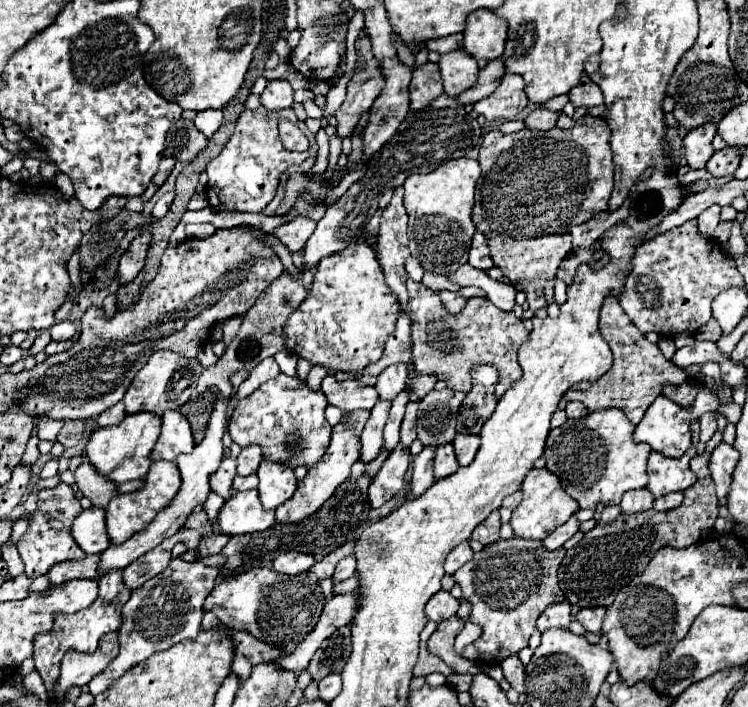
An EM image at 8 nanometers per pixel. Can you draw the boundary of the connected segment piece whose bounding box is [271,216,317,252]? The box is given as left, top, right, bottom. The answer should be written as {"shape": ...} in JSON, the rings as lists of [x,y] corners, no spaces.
{"shape":[[[299,216],[299,218],[295,218],[295,220],[291,220],[291,222],[275,228],[271,234],[273,234],[277,240],[281,240],[291,252],[297,252],[297,250],[301,250],[301,248],[305,246],[305,242],[307,242],[309,236],[313,234],[315,226],[317,226],[317,224],[315,224],[313,220]]]}

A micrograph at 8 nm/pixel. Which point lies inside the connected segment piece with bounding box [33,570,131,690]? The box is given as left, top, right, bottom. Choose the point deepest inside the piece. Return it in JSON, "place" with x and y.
{"place":[81,631]}

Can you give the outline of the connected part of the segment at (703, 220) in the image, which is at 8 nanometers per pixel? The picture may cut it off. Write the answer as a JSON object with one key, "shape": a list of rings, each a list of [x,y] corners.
{"shape":[[[709,206],[703,214],[699,214],[699,232],[701,232],[701,236],[713,238],[713,230],[719,224],[719,214],[721,214],[719,206]]]}

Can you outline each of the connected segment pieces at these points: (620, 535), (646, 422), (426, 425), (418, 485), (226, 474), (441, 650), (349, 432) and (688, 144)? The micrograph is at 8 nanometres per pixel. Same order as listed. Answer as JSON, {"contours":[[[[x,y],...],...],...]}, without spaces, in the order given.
{"contours":[[[[717,412],[717,432],[713,438],[707,442],[705,454],[695,456],[691,460],[691,470],[697,476],[695,486],[687,488],[685,500],[679,508],[667,510],[667,512],[657,512],[657,510],[647,510],[641,514],[631,514],[631,516],[619,516],[617,520],[605,524],[605,526],[595,526],[589,530],[581,542],[565,552],[565,558],[559,566],[559,586],[565,594],[565,598],[579,606],[611,606],[617,592],[631,582],[637,574],[641,574],[647,568],[647,562],[655,556],[657,550],[663,546],[671,548],[687,548],[695,542],[699,542],[703,530],[711,530],[717,518],[717,496],[715,496],[715,484],[711,480],[707,460],[715,446],[721,442],[723,430],[727,426],[727,418]]],[[[701,386],[697,390],[697,398],[691,406],[679,406],[675,404],[673,400],[665,398],[665,396],[659,396],[649,408],[647,408],[647,414],[643,416],[643,420],[635,426],[635,432],[633,432],[633,442],[645,442],[649,444],[655,452],[661,452],[669,458],[681,458],[683,452],[689,448],[691,444],[691,430],[689,430],[689,424],[693,420],[697,420],[701,414],[705,412],[717,412],[719,408],[719,398],[713,390],[709,390],[707,386]]],[[[443,388],[429,392],[419,402],[419,414],[417,414],[417,438],[421,444],[447,444],[455,438],[455,418],[457,410],[461,406],[461,400],[465,398],[463,392]]],[[[425,446],[415,458],[413,458],[413,478],[411,478],[411,498],[423,494],[431,482],[435,482],[433,478],[433,454],[435,454],[435,446]]],[[[225,456],[225,458],[221,460],[219,470],[217,470],[215,474],[211,474],[211,478],[209,478],[211,492],[215,492],[215,494],[219,494],[219,496],[223,496],[223,498],[231,496],[231,480],[233,480],[233,476],[237,474],[237,472],[235,472],[235,466],[237,466],[237,462],[235,462],[235,458],[231,458],[231,456]]],[[[437,628],[431,638],[429,638],[429,652],[437,654],[447,666],[451,666],[455,672],[465,672],[465,674],[477,674],[479,666],[471,660],[465,660],[453,652],[453,638],[457,630],[453,628]]],[[[357,410],[345,412],[345,422],[333,428],[331,444],[329,444],[327,452],[323,454],[323,458],[309,468],[305,480],[297,486],[293,498],[287,500],[285,504],[281,504],[279,508],[275,508],[275,516],[277,516],[277,522],[279,522],[279,524],[281,524],[281,522],[295,522],[295,524],[297,524],[297,522],[303,522],[307,516],[311,516],[313,512],[317,512],[327,498],[331,498],[331,494],[335,492],[335,488],[337,488],[341,482],[345,482],[345,480],[349,478],[351,466],[353,466],[353,462],[355,462],[355,460],[359,458],[359,454],[361,454],[361,452],[359,452],[359,450],[361,450],[359,436],[361,436],[361,430],[363,430],[363,426],[365,426],[365,422],[367,422],[367,418],[369,418],[369,412],[367,412],[367,410],[363,410],[359,416],[355,416],[355,412],[357,412]]],[[[705,124],[687,132],[687,136],[683,138],[683,146],[685,146],[685,158],[689,168],[699,170],[707,164],[707,160],[715,152],[711,146],[715,130],[717,130],[715,124]]]]}

